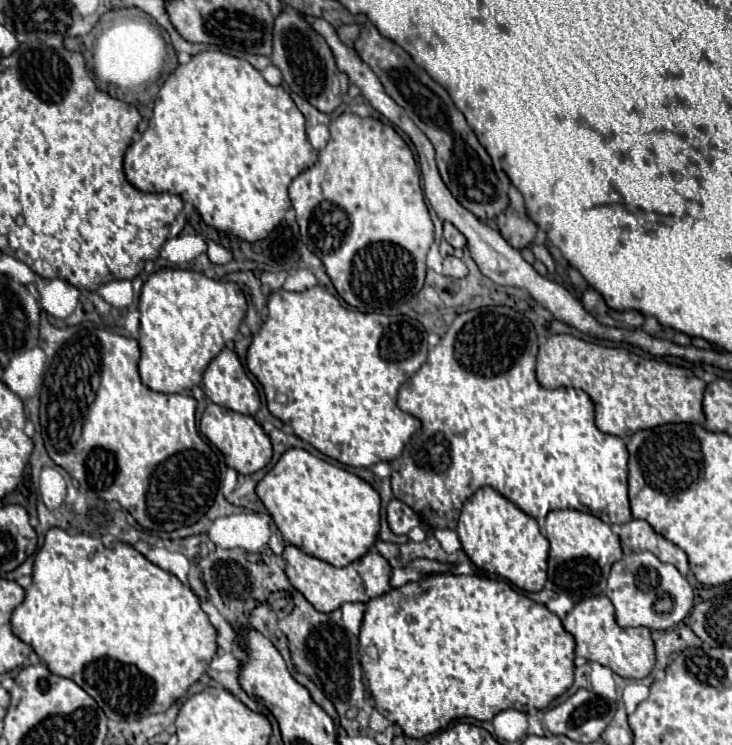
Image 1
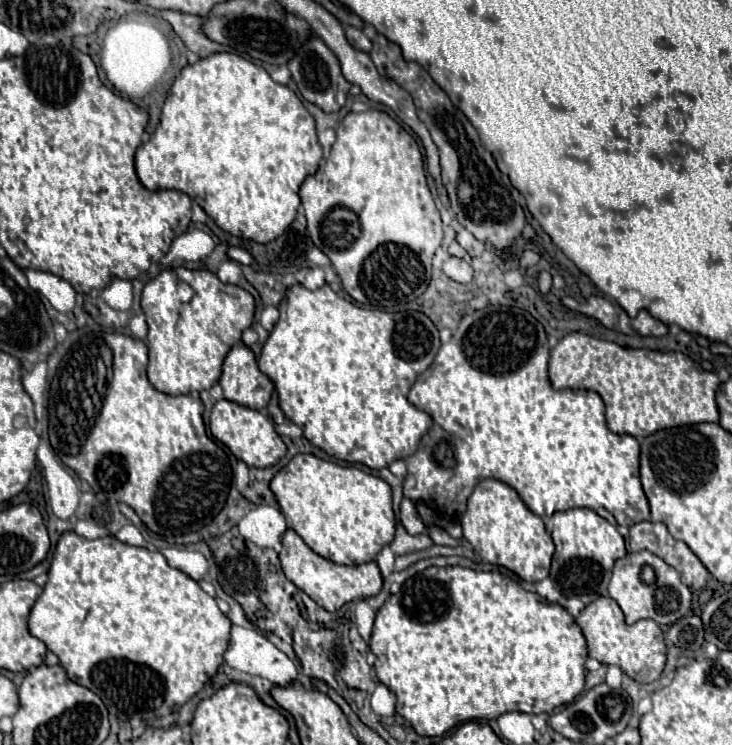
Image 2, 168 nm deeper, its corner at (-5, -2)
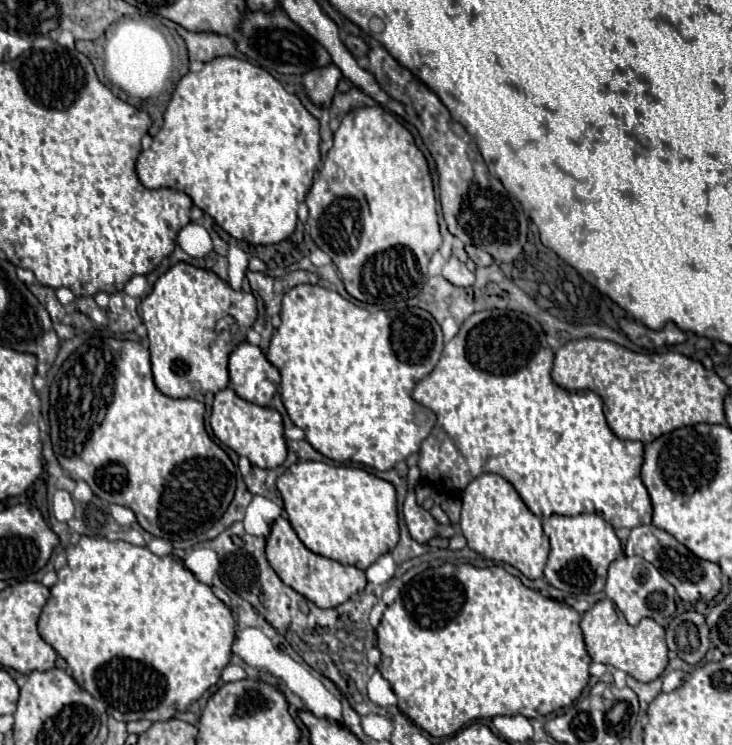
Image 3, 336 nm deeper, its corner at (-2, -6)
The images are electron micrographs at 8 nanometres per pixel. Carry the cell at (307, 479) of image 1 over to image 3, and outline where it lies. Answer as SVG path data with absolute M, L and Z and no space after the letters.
M296 462L278 478L288 522L302 544L324 558L366 570L398 544L396 490L390 482L362 470L324 462Z

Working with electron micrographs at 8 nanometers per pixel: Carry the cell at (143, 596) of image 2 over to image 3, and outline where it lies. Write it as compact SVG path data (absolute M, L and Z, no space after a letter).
M82 536L76 544L70 544L66 548L66 566L58 570L58 580L50 588L48 602L42 608L40 620L38 620L38 634L42 636L44 642L48 642L70 666L72 678L86 690L90 692L96 700L102 700L108 704L108 714L114 716L120 722L132 722L132 720L150 720L150 722L164 722L176 716L176 712L184 712L186 706L194 700L198 700L210 686L214 686L222 674L222 668L230 662L230 648L232 640L236 636L236 624L232 618L232 612L228 606L218 600L212 592L210 586L198 582L192 572L184 568L184 564L176 556L156 556L152 554L146 546L134 546L122 540L110 542L104 537Z

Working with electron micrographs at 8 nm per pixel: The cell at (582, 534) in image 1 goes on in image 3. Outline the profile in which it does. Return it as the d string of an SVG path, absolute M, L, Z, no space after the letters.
M600 514L578 516L550 516L550 556L544 576L550 586L566 594L600 594L606 586L608 566L622 554L622 544L614 528Z

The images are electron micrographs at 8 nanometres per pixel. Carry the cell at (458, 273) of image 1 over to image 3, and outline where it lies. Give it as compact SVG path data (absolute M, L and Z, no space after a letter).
M452 256L448 262L446 262L446 266L444 266L444 270L442 270L442 276L448 280L448 282L452 282L452 284L456 284L456 286L472 286L474 284L474 274L466 268L466 264L462 264L456 256Z

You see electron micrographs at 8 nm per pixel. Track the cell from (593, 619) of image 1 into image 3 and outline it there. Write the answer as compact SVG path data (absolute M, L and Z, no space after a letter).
M608 598L598 600L588 612L582 614L580 628L584 634L586 650L594 662L614 666L624 670L638 682L656 680L668 664L668 646L664 640L664 628L658 626L652 618L644 618L638 626L630 626L616 604Z

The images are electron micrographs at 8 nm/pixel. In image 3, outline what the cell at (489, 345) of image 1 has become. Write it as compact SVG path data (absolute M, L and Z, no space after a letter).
M484 310L484 312L476 312L470 318L466 318L466 322L460 326L460 332L444 346L436 368L424 380L420 380L420 384L416 384L416 388L412 390L412 398L418 404L430 408L438 418L438 422L436 422L438 428L433 429L430 436L424 440L420 454L418 454L418 468L420 468L422 480L440 488L442 494L448 494L450 498L458 498L476 476L492 472L492 474L500 474L504 480L508 480L514 486L514 490L520 494L524 504L530 508L530 512L536 514L538 518L550 516L550 514L578 516L584 512L594 512L594 514L602 514L604 520L610 522L614 528L634 528L640 524L650 524L652 504L650 504L650 496L638 476L640 466L642 466L642 454L644 454L642 444L634 442L634 440L620 440L612 434L612 430L606 424L604 412L602 412L602 398L598 394L594 394L590 390L588 392L566 392L560 386L556 386L550 378L552 358L554 356L546 342L546 334L544 334L542 326L528 314L514 312L514 310Z

